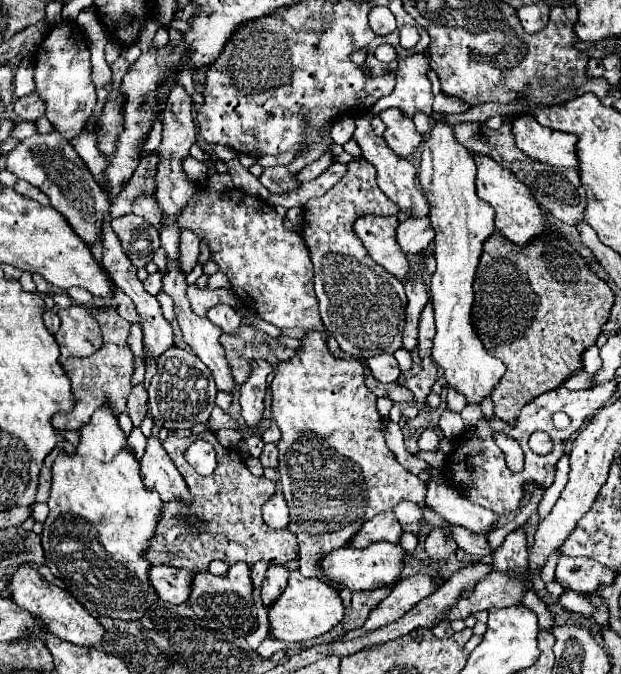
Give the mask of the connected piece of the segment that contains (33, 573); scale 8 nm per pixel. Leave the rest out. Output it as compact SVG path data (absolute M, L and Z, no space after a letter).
M28 562L20 564L16 568L16 572L10 578L8 584L10 590L10 598L12 602L16 602L18 608L34 614L34 618L38 618L38 622L42 622L42 626L46 626L46 630L54 636L58 636L60 640L78 644L78 646L96 646L102 640L104 628L102 624L90 616L84 606L66 590L54 586L52 582L48 582L34 566L30 566Z

